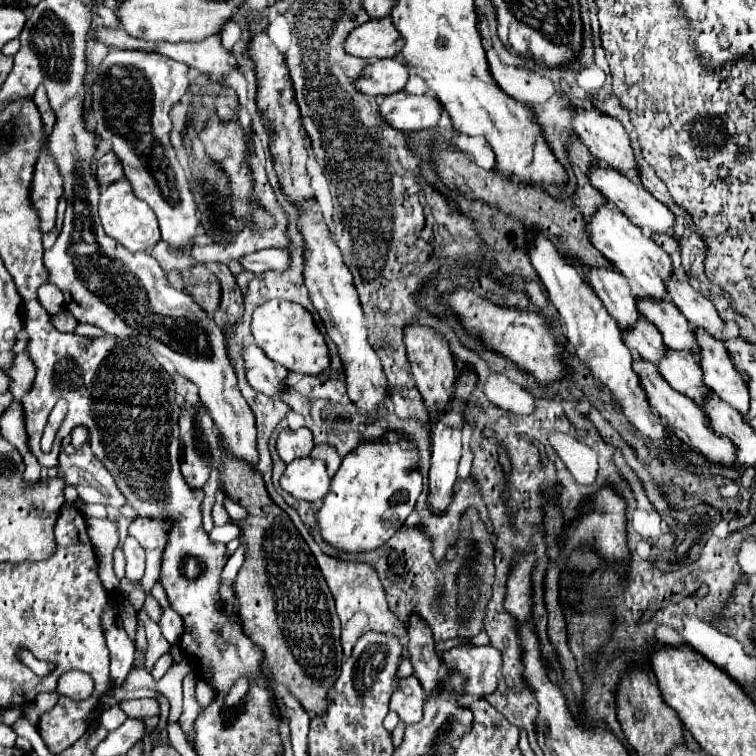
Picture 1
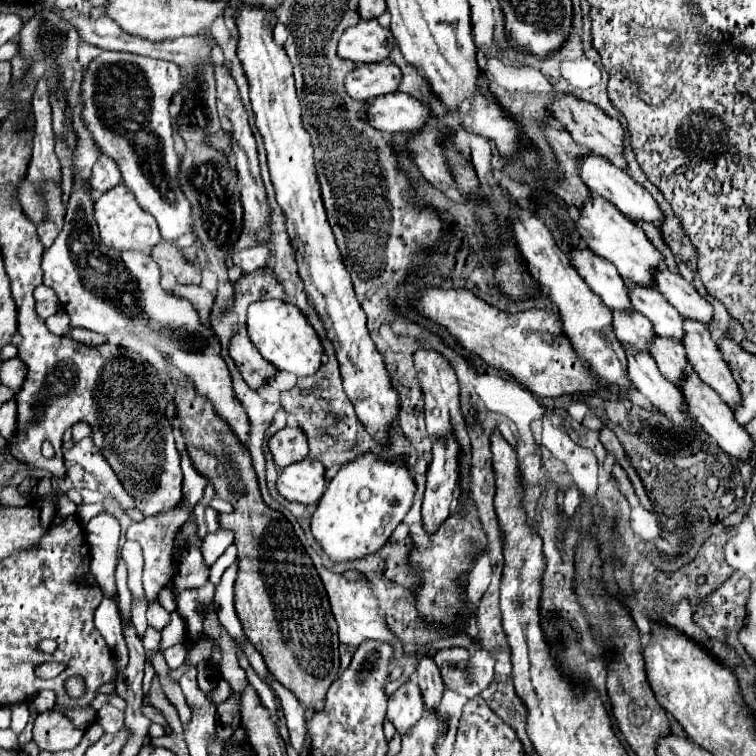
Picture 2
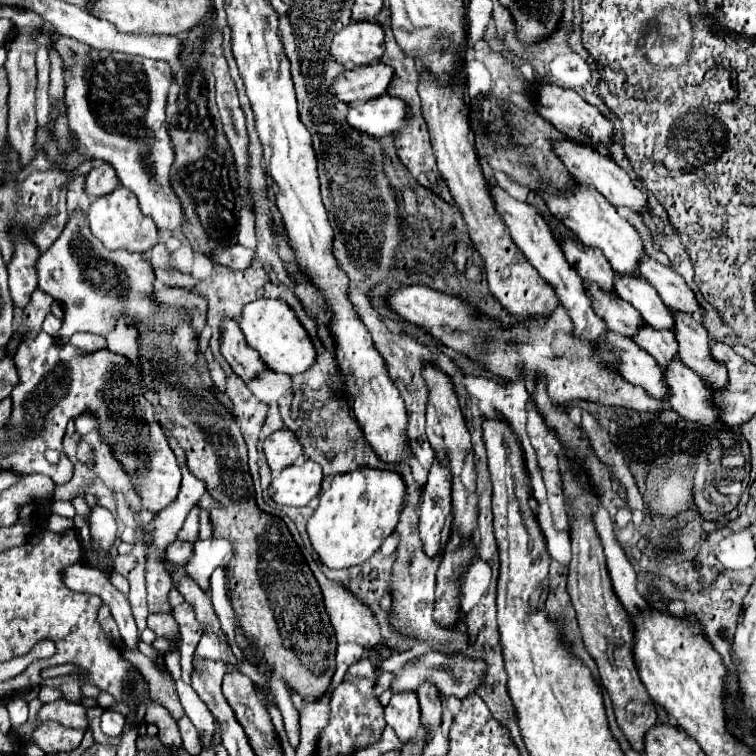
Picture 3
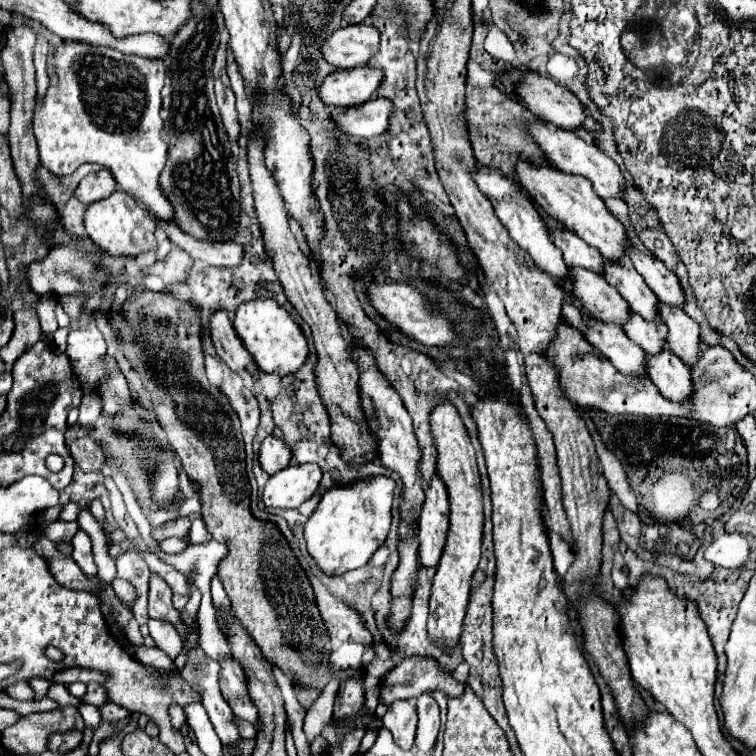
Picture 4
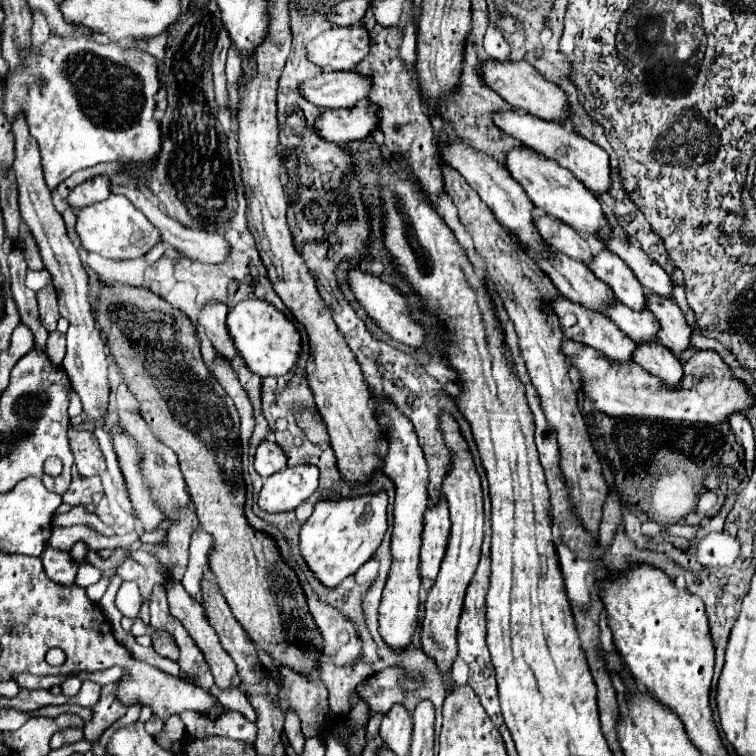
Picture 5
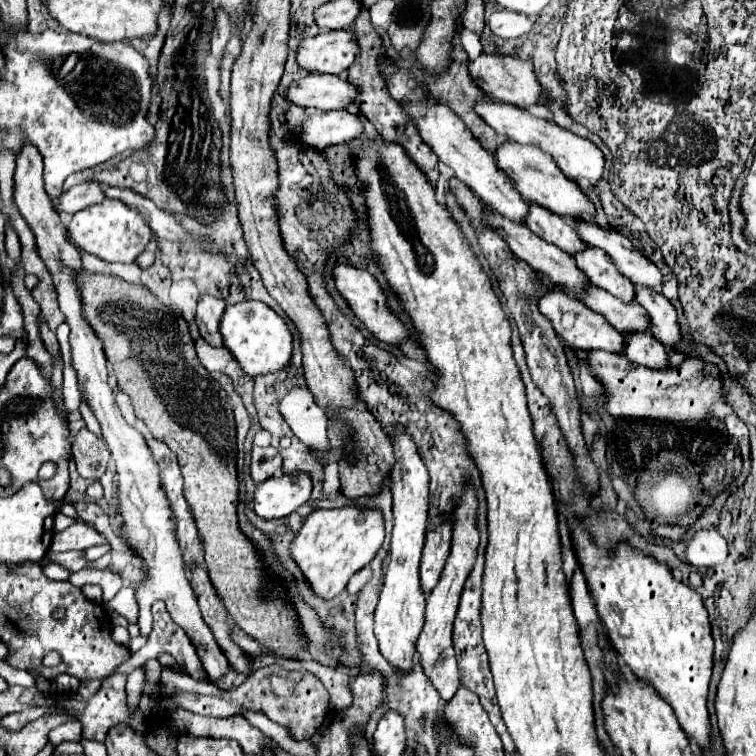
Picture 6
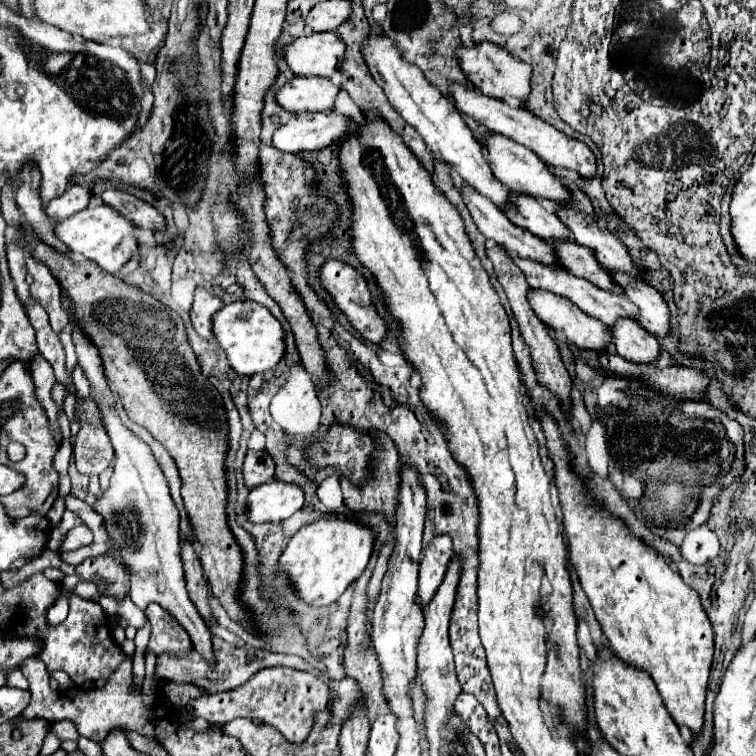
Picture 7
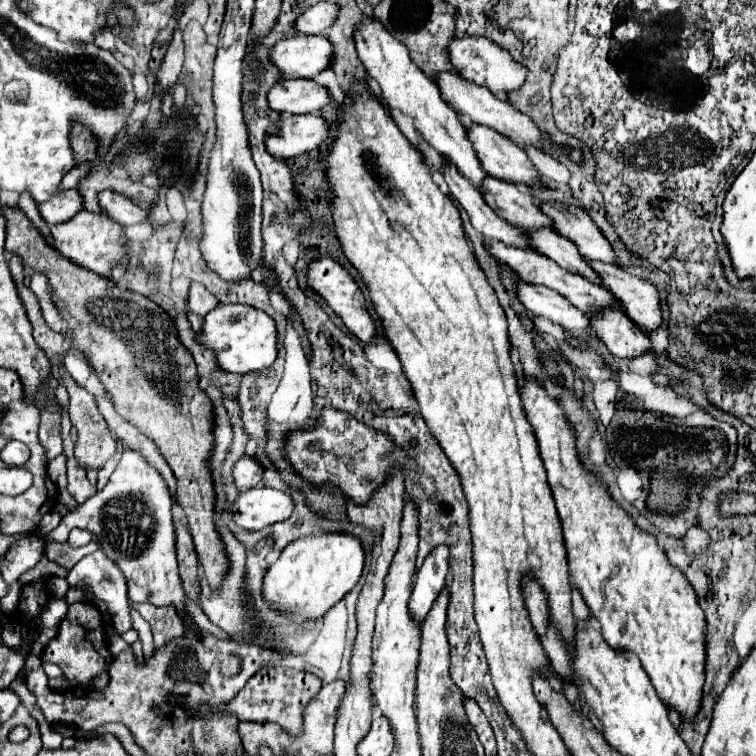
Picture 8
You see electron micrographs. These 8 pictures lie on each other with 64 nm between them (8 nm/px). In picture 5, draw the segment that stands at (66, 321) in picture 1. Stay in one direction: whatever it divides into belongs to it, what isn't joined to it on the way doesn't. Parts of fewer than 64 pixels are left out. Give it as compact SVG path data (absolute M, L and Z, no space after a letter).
M42 288L38 292L38 312L40 320L46 328L56 328L56 322L60 318L58 304L56 304L56 288Z

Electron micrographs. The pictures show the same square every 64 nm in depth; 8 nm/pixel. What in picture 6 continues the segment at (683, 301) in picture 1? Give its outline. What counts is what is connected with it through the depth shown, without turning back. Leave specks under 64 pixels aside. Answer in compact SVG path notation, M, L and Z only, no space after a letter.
M578 224L580 238L596 248L604 248L612 260L616 260L616 266L624 276L628 276L634 284L656 288L656 292L662 292L664 276L652 260L648 260L632 242L622 236L620 232L608 232L596 224Z

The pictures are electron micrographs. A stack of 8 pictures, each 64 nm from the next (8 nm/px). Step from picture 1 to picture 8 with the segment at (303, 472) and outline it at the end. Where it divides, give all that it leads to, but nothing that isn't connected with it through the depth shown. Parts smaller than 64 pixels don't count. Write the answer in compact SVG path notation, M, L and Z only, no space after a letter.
M256 486L248 492L242 492L232 506L236 512L236 524L248 530L262 530L274 522L282 522L290 518L294 508L296 502L288 492L270 486Z

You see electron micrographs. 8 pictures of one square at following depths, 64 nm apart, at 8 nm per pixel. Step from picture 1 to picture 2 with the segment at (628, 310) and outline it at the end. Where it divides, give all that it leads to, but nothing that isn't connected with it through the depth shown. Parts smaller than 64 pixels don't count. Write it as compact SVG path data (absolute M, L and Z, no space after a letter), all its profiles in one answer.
M588 248L574 250L572 264L580 272L584 282L592 288L592 292L598 294L610 310L632 310L628 286L616 272L614 264L596 256Z

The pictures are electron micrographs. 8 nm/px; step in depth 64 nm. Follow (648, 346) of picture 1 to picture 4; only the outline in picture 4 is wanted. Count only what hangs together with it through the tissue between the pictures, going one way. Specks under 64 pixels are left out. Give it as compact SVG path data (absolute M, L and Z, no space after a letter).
M572 268L572 276L576 276L576 296L580 296L580 302L596 320L616 324L620 328L630 320L630 306L602 276L580 272L580 268Z

